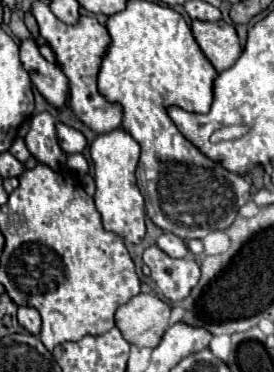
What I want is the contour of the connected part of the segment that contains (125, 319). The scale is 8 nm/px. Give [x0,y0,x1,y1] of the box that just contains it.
[116,292,170,348]

